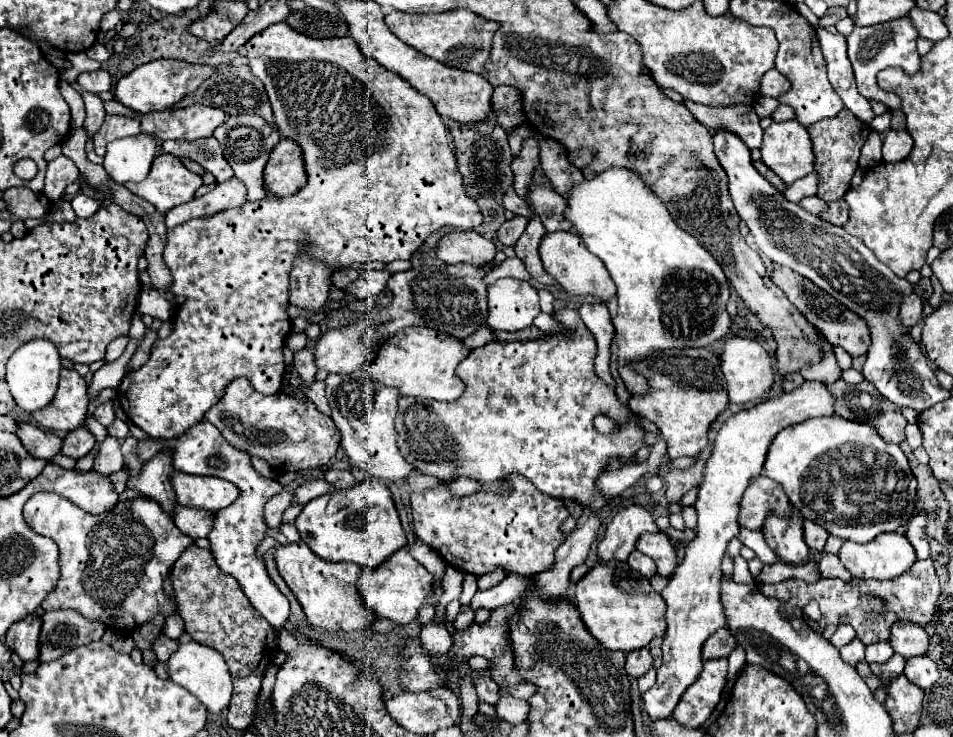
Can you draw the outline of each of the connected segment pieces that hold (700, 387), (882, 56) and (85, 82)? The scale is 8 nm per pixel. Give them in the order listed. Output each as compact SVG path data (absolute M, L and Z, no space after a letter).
M707 348L655 350L655 352L651 352L651 356L633 362L631 368L647 380L649 390L645 394L633 394L629 398L629 408L635 414L639 414L639 416L651 420L653 424L657 424L657 428L661 430L661 438L667 442L667 456L671 460L683 458L683 456L697 456L699 450L703 450L707 446L707 432L709 432L711 422L729 404L727 394L723 392L725 384L723 384L723 374L721 374L721 368L719 368L719 356L713 354Z
M909 16L891 20L891 22L883 22L883 24L875 24L875 26L855 28L847 36L847 48L849 48L847 52L849 52L849 60L853 64L853 70L855 70L859 94L865 96L867 100L875 100L875 102L885 104L889 110L899 110L901 108L901 96L897 96L895 92L887 92L887 90L879 88L875 78L877 78L879 70L893 68L893 66L901 68L909 76L917 74L921 68L921 56L917 54L917 48L915 48L917 38L919 38L919 32L913 26Z
M103 68L95 72L81 72L77 82L85 92L91 92L91 94L101 94L101 92L111 90L111 76Z

